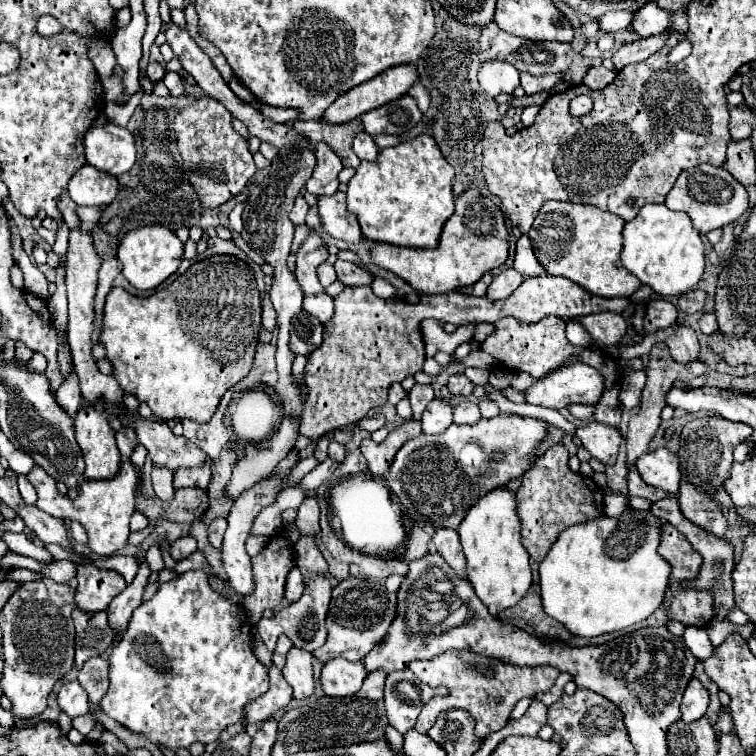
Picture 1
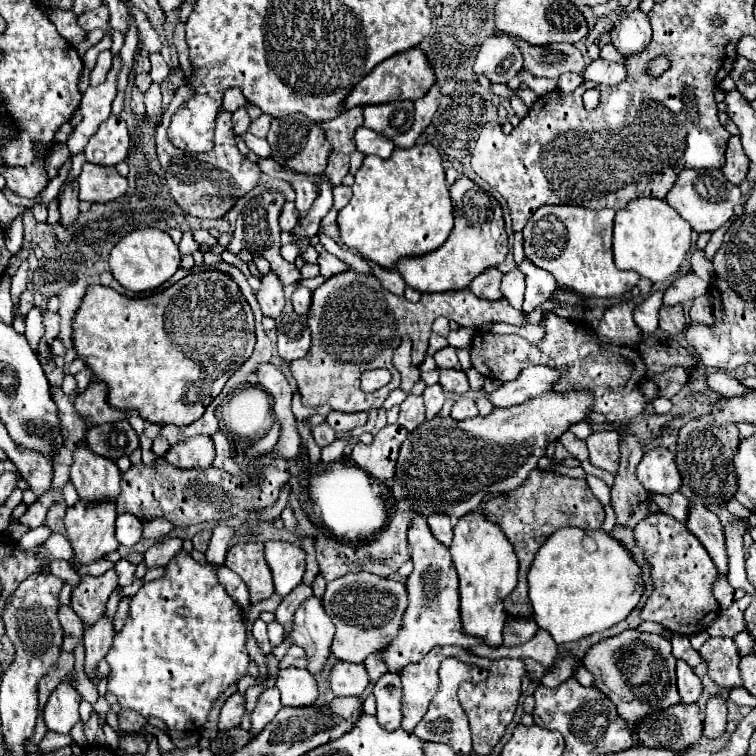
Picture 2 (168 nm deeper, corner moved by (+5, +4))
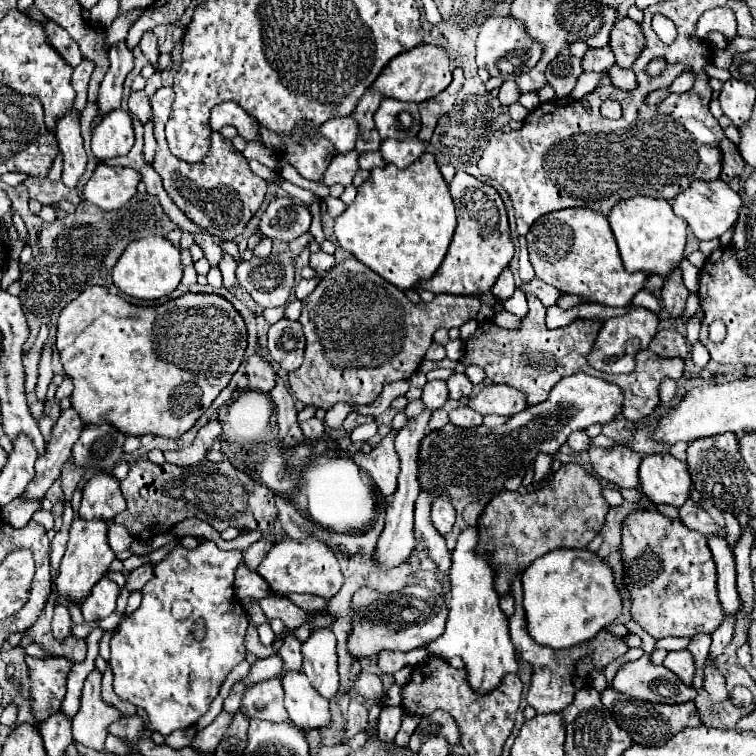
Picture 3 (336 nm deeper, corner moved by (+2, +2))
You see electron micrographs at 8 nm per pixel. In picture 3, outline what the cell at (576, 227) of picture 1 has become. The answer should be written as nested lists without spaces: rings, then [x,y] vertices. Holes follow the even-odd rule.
[[[565,208],[543,214],[527,232],[529,262],[537,278],[563,290],[565,294],[581,294],[593,302],[607,306],[627,306],[645,284],[645,272],[629,274],[623,268],[617,242],[603,214],[587,208]]]

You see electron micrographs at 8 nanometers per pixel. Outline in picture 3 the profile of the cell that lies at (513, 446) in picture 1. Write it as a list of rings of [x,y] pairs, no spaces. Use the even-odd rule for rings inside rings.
[[[571,374],[557,382],[557,386],[551,390],[549,398],[541,404],[529,406],[521,410],[519,414],[511,416],[507,424],[497,428],[457,428],[457,426],[443,426],[441,430],[429,432],[423,438],[423,446],[419,452],[419,482],[425,490],[435,490],[435,496],[447,494],[453,500],[461,498],[473,498],[481,492],[491,492],[493,488],[503,490],[503,482],[513,476],[525,476],[529,466],[533,464],[535,456],[539,452],[555,454],[569,438],[573,430],[585,430],[591,424],[607,424],[615,420],[621,414],[623,408],[623,390],[607,380],[589,376],[589,374]]]

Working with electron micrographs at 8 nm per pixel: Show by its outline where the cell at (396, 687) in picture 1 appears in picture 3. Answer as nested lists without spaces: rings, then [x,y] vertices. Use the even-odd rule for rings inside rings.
[[[387,706],[381,710],[379,714],[379,722],[377,722],[377,738],[385,744],[393,742],[395,740],[395,734],[399,732],[401,728],[401,716],[403,716],[403,710],[397,706]]]

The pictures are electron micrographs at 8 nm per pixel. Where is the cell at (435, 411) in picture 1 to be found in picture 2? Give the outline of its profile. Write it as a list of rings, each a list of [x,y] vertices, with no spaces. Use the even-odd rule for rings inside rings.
[[[434,384],[434,386],[428,386],[422,394],[424,398],[424,406],[426,406],[426,420],[432,420],[440,414],[442,406],[444,406],[444,390],[440,384]]]

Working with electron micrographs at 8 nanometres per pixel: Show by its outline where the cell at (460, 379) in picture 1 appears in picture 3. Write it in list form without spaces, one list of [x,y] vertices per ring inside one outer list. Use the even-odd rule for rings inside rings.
[[[453,374],[447,380],[447,386],[449,386],[449,398],[453,398],[453,400],[463,400],[473,394],[473,384],[469,382],[469,378],[465,374]]]

